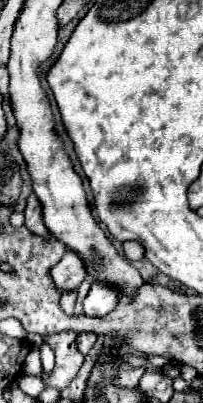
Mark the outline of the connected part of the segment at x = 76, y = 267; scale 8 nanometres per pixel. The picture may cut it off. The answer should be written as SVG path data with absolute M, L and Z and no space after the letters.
M67 251L63 259L51 267L49 275L53 279L53 285L65 293L65 291L77 291L81 281L87 277L87 271L81 257L75 255L73 251Z

